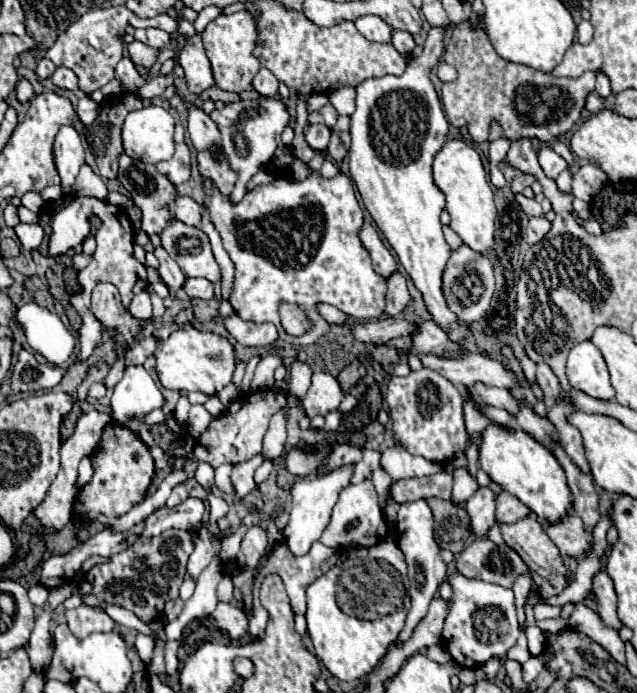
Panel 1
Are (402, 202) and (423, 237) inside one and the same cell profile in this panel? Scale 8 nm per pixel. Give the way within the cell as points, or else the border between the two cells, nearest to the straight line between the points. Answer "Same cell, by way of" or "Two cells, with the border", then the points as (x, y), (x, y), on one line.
Same cell, by way of (423, 217)

